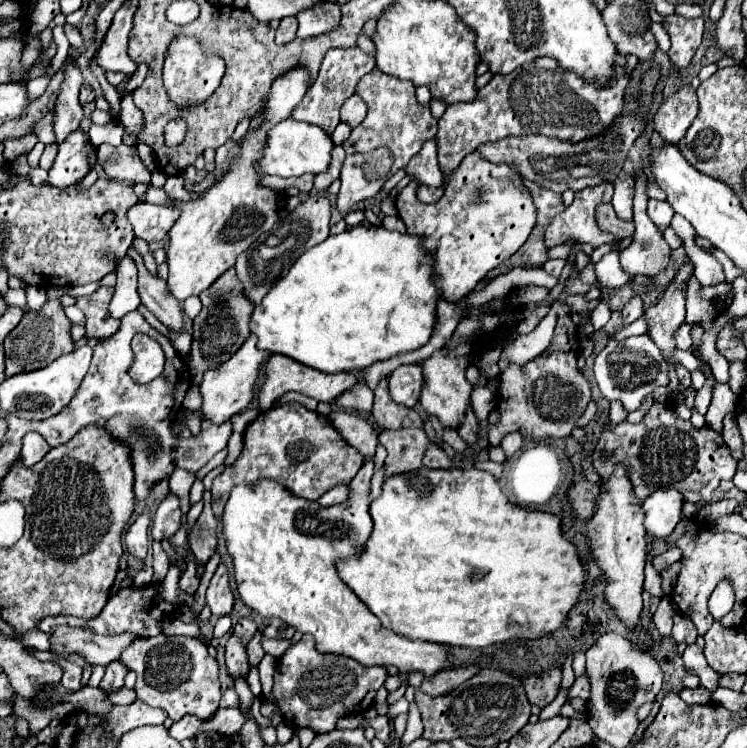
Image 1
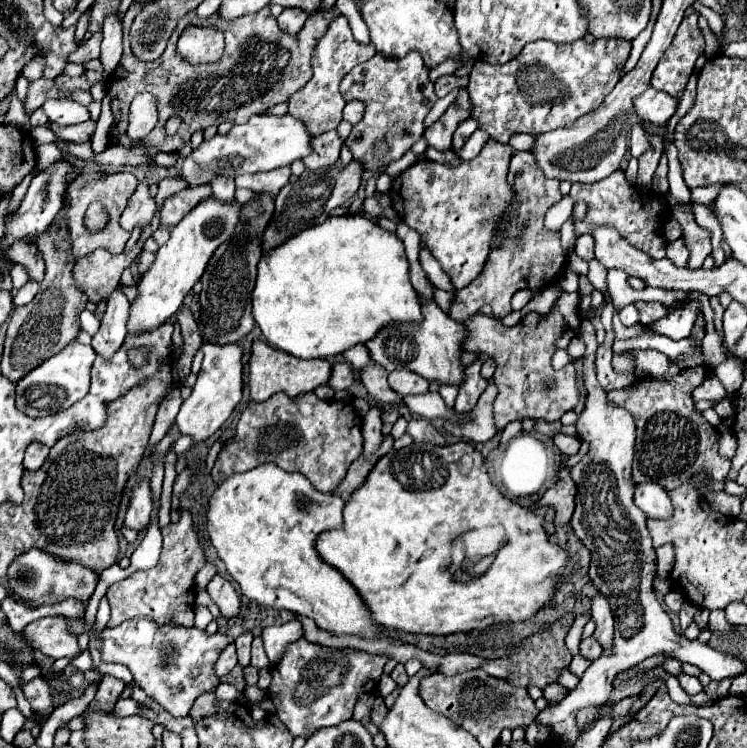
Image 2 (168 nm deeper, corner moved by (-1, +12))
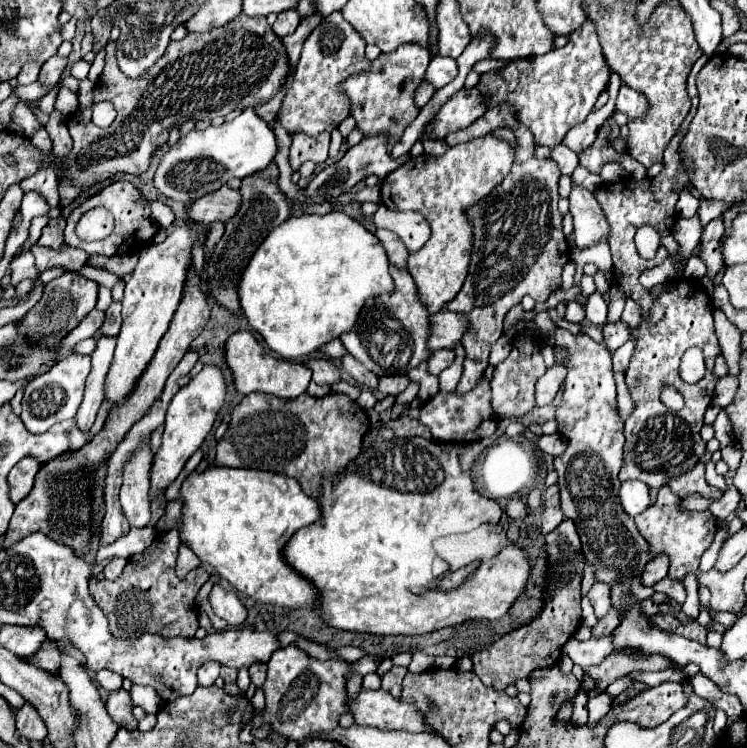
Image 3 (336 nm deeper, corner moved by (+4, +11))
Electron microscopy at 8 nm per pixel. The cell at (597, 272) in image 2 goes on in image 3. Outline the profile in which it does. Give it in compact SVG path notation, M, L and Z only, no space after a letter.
M614 373L616 377L616 387L618 387L618 413L620 413L620 419L624 421L626 415L632 413L634 409L634 403L632 403L632 397L626 389L626 381L624 381L624 375L622 373Z

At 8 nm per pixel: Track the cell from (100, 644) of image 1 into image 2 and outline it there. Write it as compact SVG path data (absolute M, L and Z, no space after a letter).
M63 614L41 618L29 624L23 632L31 640L31 646L45 656L73 658L79 654L77 636L67 632L67 616Z

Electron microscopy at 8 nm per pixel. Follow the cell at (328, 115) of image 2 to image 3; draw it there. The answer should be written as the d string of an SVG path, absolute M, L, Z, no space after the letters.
M340 11L320 21L302 47L294 83L286 93L278 115L288 133L306 133L314 137L322 131L334 131L346 117L350 117L350 99L346 99L346 93L342 93L338 85L346 81L346 77L362 73L362 69L370 69L372 63L366 59L364 49L366 41L362 41L358 31L342 17Z

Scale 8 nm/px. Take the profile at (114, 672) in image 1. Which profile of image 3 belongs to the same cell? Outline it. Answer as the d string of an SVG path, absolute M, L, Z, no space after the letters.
M124 689L114 691L114 693L108 695L106 711L112 717L112 721L118 723L124 729L136 731L138 729L138 719L132 715L132 707L134 707L134 703L132 703L130 695Z

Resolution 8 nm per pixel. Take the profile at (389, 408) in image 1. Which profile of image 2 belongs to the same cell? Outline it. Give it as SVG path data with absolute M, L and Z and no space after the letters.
M371 362L369 366L365 366L361 370L361 380L369 392L369 396L383 406L401 406L403 404L403 396L399 396L397 392L391 390L391 386L387 384L387 370L375 362Z

